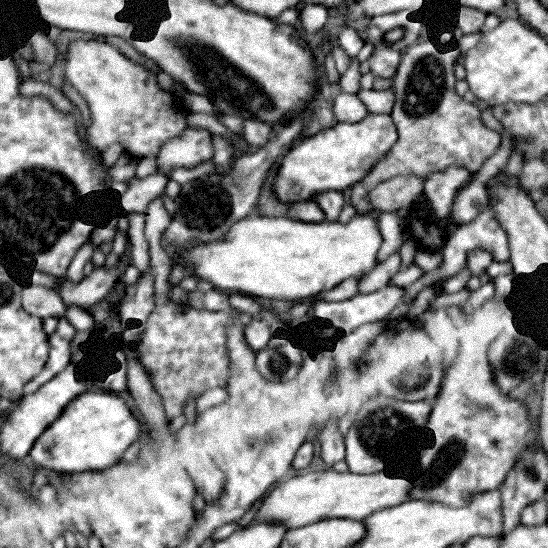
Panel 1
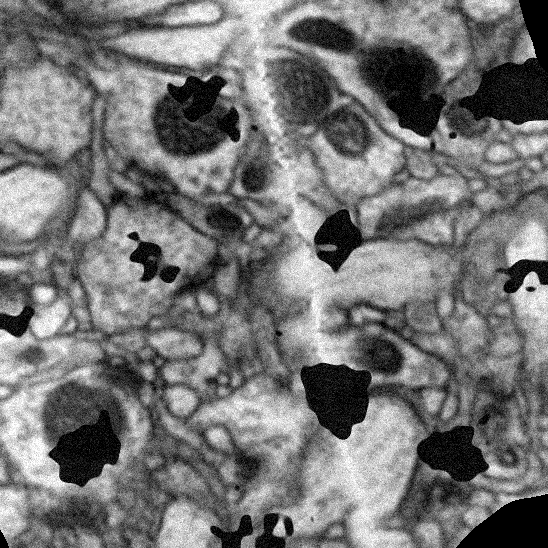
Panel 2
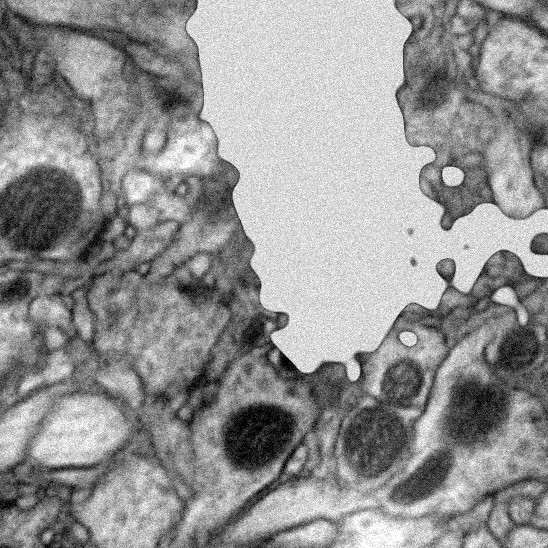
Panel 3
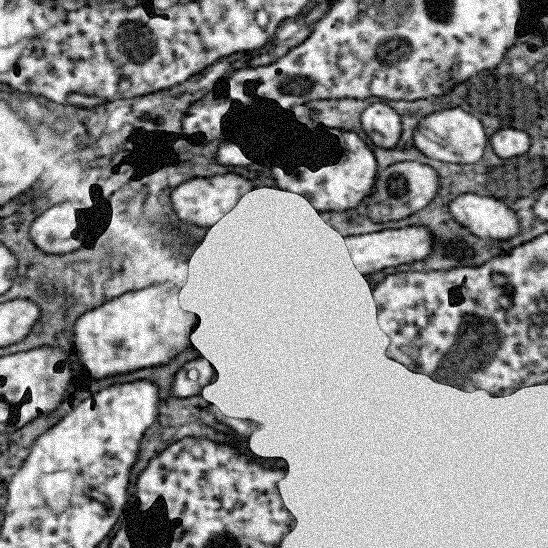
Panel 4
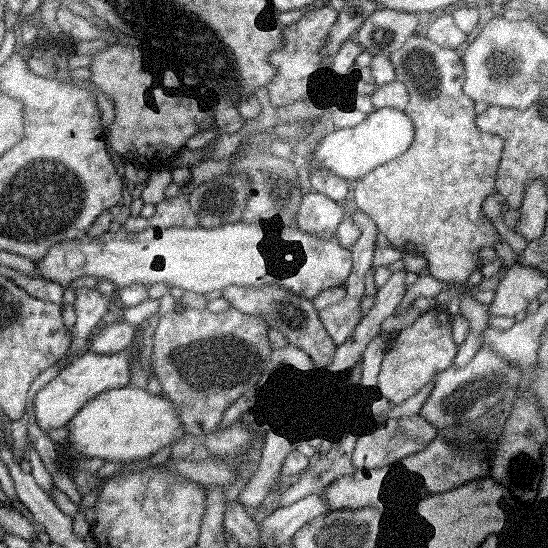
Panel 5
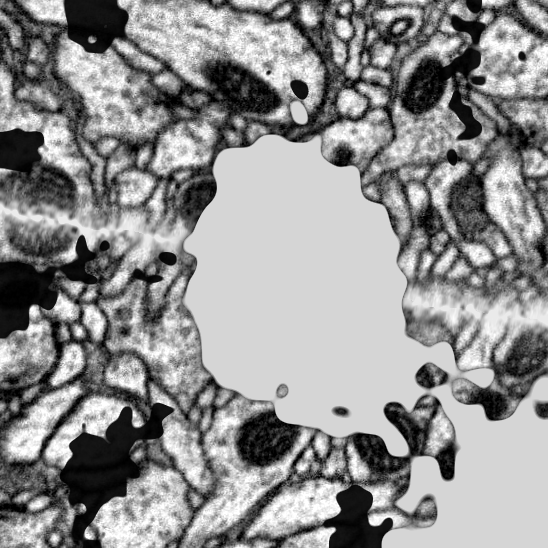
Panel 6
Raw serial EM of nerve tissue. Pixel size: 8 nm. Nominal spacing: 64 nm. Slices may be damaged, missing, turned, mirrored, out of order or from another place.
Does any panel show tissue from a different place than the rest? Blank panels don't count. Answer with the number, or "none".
4

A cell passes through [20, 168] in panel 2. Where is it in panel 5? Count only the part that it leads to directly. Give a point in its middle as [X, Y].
[127, 425]

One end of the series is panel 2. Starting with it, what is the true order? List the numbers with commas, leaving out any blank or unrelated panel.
2, 3, 6, 1, 5

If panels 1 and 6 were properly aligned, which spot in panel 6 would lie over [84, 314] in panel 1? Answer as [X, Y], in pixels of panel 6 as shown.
[101, 313]

